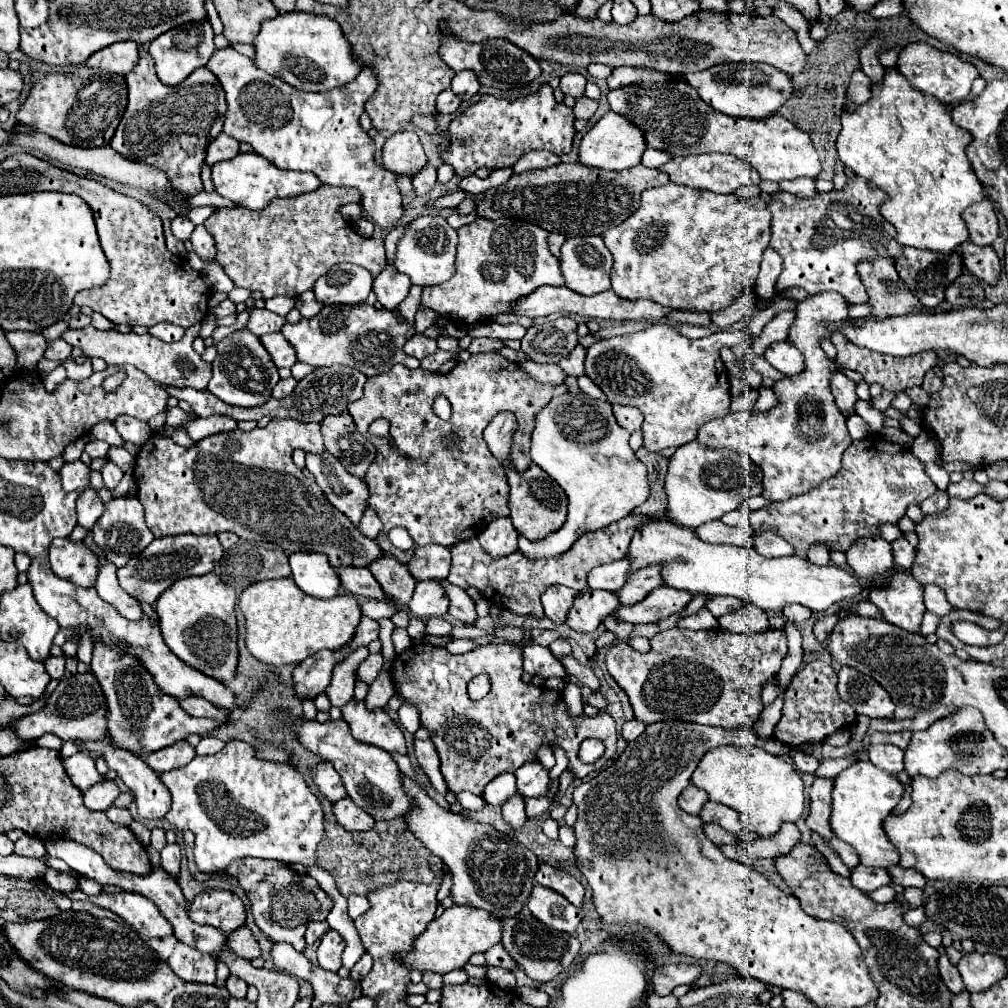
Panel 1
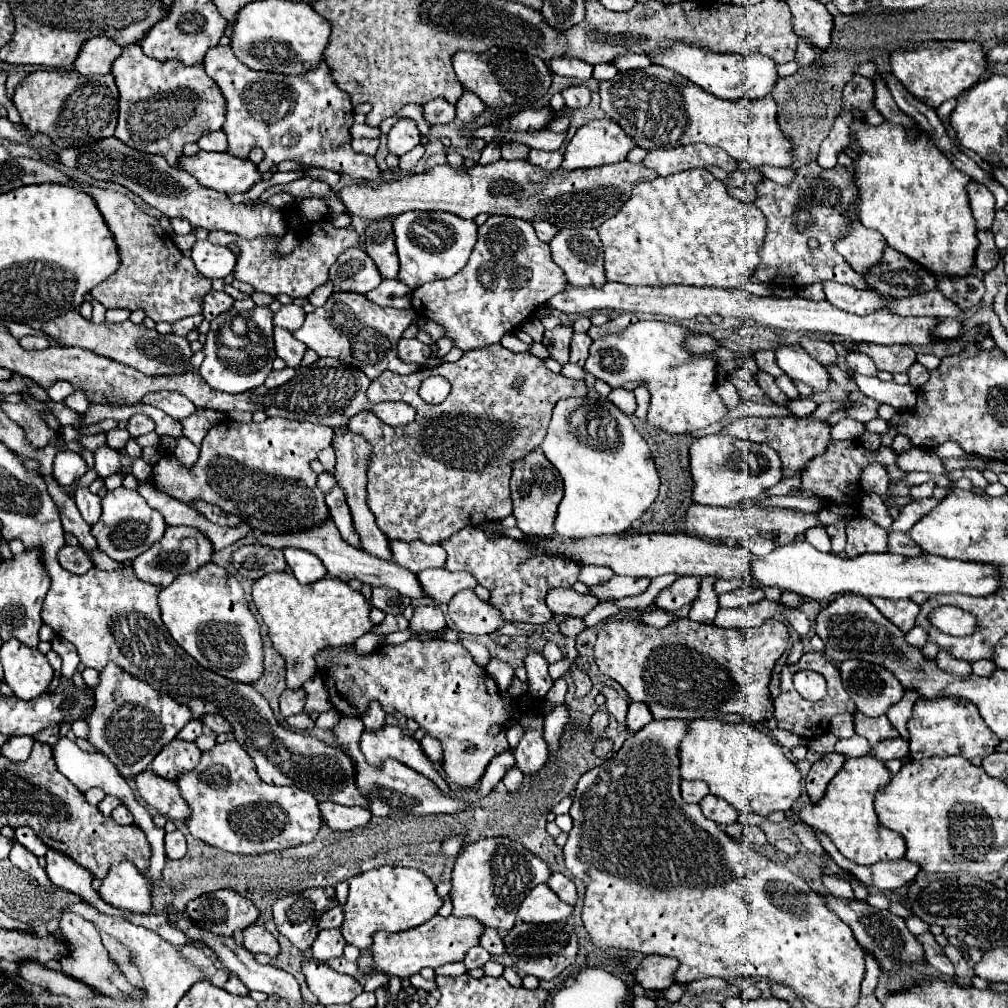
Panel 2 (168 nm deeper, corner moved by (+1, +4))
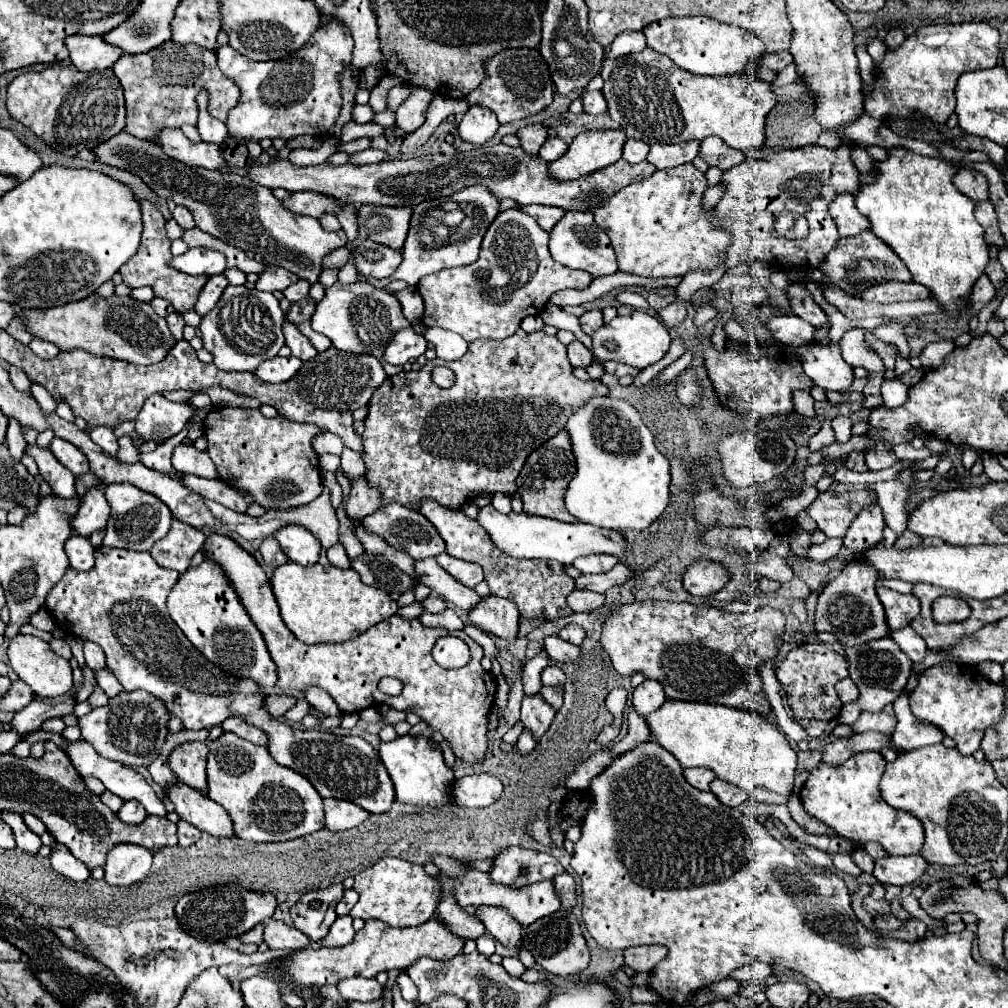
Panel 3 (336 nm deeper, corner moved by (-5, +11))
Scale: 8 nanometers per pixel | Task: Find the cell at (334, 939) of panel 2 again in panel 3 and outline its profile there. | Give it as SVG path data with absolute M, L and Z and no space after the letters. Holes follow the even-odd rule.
M339 916L333 922L329 934L321 940L321 944L331 946L331 948L333 946L345 946L353 940L353 936L355 936L355 930L353 930L353 924L351 924L351 916Z

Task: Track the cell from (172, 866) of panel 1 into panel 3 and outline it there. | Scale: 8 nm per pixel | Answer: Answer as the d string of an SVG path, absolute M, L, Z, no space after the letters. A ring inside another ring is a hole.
M179 820L177 828L179 828L179 846L183 846L183 848L195 844L197 838L201 838L201 830L197 830L195 826L191 826L185 820Z

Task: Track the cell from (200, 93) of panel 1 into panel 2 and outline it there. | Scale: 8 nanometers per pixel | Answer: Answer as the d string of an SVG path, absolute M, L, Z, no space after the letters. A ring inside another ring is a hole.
M129 45L113 63L113 77L119 87L119 123L115 137L137 151L163 155L179 167L179 155L187 143L197 143L207 131L219 131L225 121L225 97L203 65L183 67L177 63L147 57L141 47Z

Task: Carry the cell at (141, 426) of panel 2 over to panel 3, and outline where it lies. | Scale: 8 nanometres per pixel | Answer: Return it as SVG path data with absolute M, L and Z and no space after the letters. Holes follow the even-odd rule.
M153 394L137 416L135 438L155 440L161 444L179 434L191 422L191 418L195 418L195 414L197 408L189 402L171 402L161 394Z

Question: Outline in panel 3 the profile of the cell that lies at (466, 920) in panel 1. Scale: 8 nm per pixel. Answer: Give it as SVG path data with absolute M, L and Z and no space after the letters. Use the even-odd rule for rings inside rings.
M431 918L429 922L421 926L409 926L409 928L393 928L387 924L381 924L379 920L365 920L365 926L355 934L353 942L341 948L325 948L325 946L309 946L305 950L297 950L283 958L283 962L275 968L267 968L265 974L273 980L289 978L289 982L301 986L301 988L321 988L321 986L337 986L337 982L353 976L361 978L375 978L379 972L391 970L405 970L415 960L427 956L437 960L449 960L457 956L463 948L465 940L451 934L437 918Z

